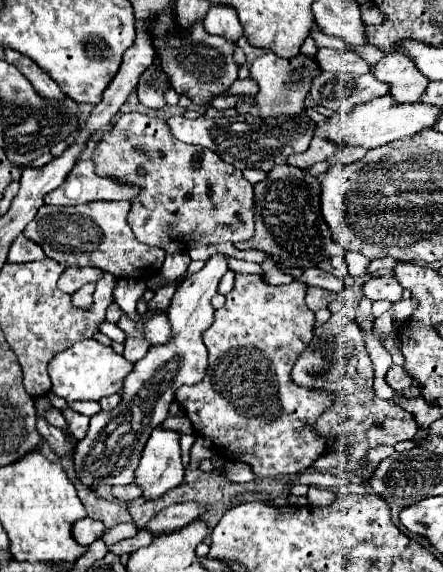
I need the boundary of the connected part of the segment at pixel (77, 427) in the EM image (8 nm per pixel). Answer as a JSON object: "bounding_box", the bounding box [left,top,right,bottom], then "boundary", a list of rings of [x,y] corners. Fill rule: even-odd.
{"bounding_box":[62,409,90,441],"boundary":[[[64,409],[62,411],[62,415],[66,417],[66,421],[68,421],[68,427],[70,427],[70,433],[80,441],[84,435],[86,435],[86,431],[88,431],[88,423],[90,423],[90,417],[86,417],[86,415],[80,415],[80,413],[76,413],[76,411],[72,411],[72,409]]]}

